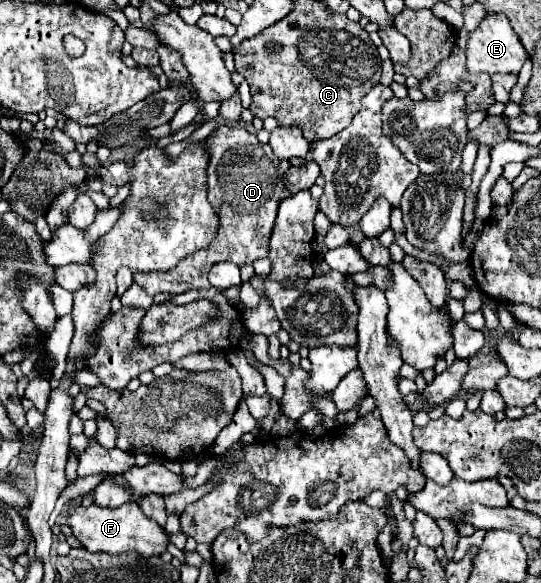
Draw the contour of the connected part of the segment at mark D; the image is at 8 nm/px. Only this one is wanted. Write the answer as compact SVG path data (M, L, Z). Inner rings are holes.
M220 125L207 138L209 139L206 139L206 150L210 155L206 170L208 202L212 204L220 220L218 234L210 246L186 256L168 272L134 272L134 282L142 290L150 292L150 296L158 292L180 294L190 288L208 288L208 272L214 264L232 260L234 264L244 266L252 264L258 258L264 258L268 254L268 244L276 222L278 206L282 198L292 196L292 192L284 184L280 160L272 154L272 148L268 144L258 142L256 134L248 132L246 128L242 130L238 126ZM211 135L214 138L210 138Z

